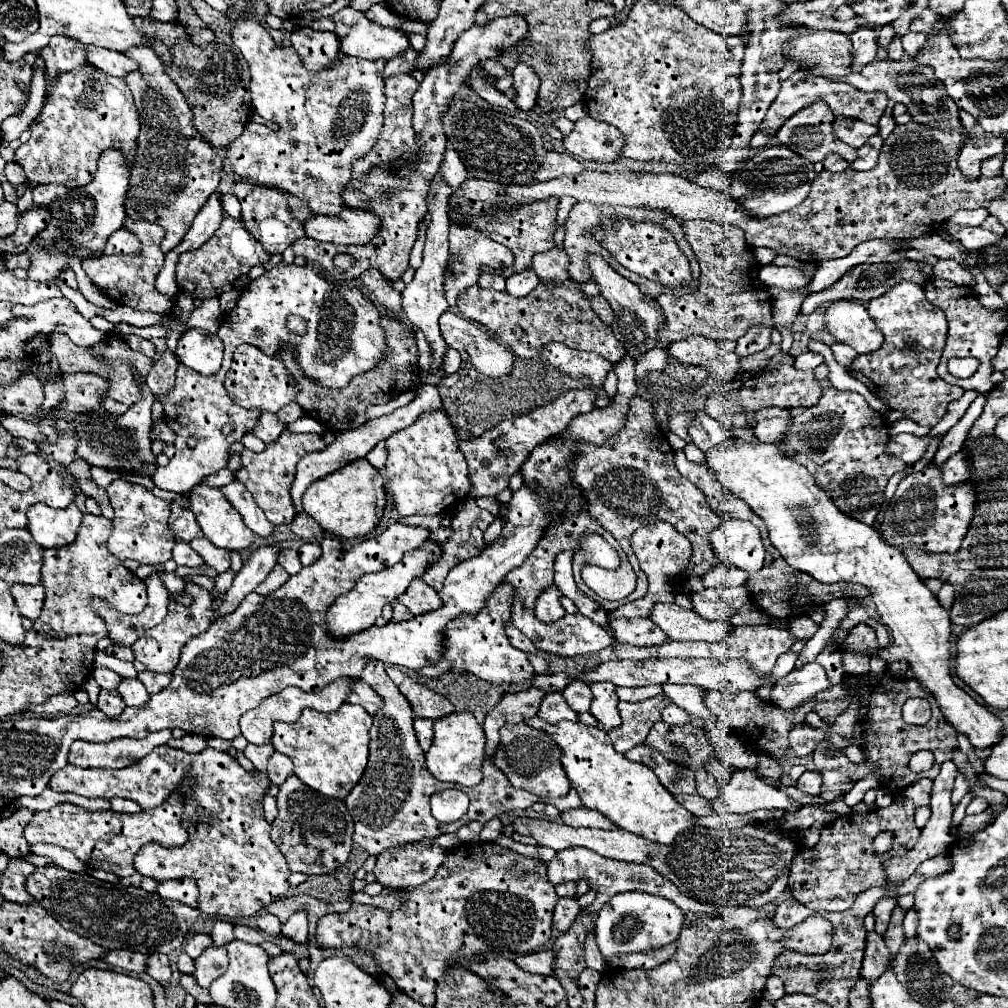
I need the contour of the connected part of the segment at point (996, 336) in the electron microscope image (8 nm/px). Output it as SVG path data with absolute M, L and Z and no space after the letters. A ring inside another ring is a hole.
M933 276L929 278L923 288L928 301L938 305L940 309L944 309L946 319L948 319L948 339L946 339L946 347L944 347L944 353L942 353L942 359L940 359L940 365L938 365L938 375L946 383L958 385L962 389L972 389L972 391L978 391L978 393L988 393L994 387L994 383L990 379L992 373L994 373L992 359L998 353L1000 341L1002 341L1004 333L1006 333L1006 319L1000 313L984 309L980 305L972 287L958 286L951 281ZM942 299L944 299L944 303L942 303ZM950 357L976 357L980 361L980 367L978 367L978 371L972 377L958 379L958 377L952 377L948 373L946 363L948 363Z

